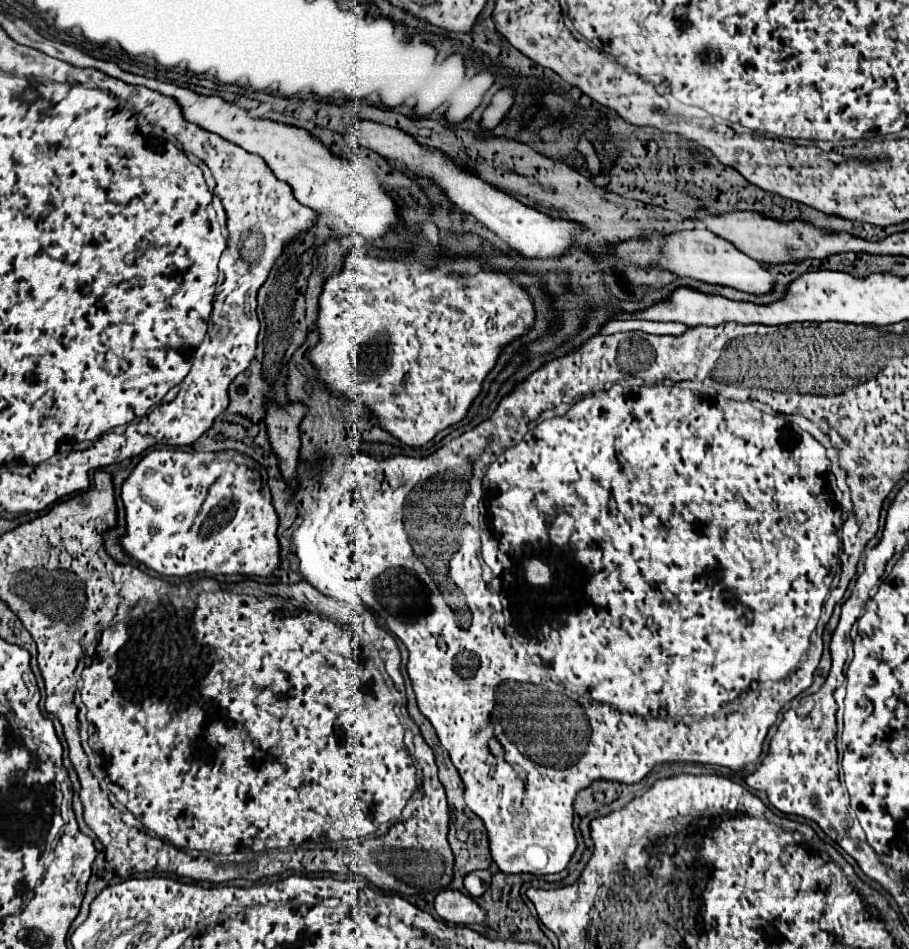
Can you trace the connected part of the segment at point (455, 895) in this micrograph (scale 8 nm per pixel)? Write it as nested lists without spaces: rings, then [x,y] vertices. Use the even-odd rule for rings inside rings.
[[[442,889],[434,899],[436,913],[450,923],[484,923],[486,911],[470,895],[464,895],[458,889]]]

